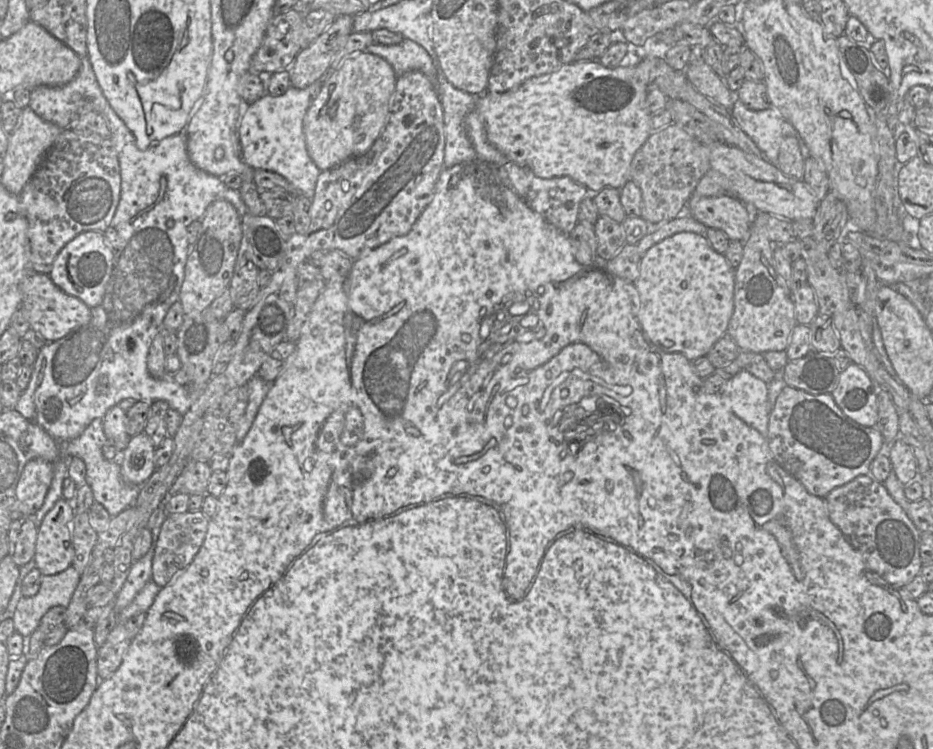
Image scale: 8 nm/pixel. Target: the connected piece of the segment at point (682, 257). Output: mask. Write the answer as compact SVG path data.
M680 232L663 239L647 250L642 256L639 265L639 277L634 283L639 296L639 323L643 335L653 346L665 353L682 355L687 360L695 360L701 356L707 356L713 345L725 334L733 313L734 299L734 272L724 255L717 253L709 244L705 235L698 235L692 232Z

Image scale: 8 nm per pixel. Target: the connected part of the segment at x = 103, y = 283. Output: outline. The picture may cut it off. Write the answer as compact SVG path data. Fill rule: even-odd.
M86 231L78 234L59 251L48 276L61 291L93 308L102 302L113 263L114 249L107 245L103 232Z

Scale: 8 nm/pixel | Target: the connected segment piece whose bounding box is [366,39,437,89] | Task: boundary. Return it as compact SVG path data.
M403 39L396 45L374 42L366 51L386 60L396 76L409 71L422 72L437 89L437 68L427 51L417 43L409 39Z

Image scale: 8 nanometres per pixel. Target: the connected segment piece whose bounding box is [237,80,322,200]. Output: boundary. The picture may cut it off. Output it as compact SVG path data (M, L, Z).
M318 80L303 89L290 86L279 96L263 94L248 105L237 131L240 156L246 165L255 170L266 170L281 175L289 182L294 192L299 192L310 200L314 196L321 170L308 154L303 119L321 85L322 80Z

